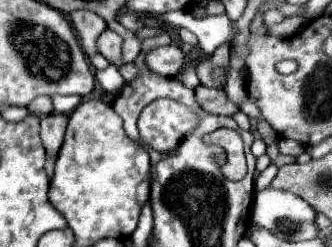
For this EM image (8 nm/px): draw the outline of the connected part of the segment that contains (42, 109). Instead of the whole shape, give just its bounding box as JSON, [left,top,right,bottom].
[27,96,53,116]

